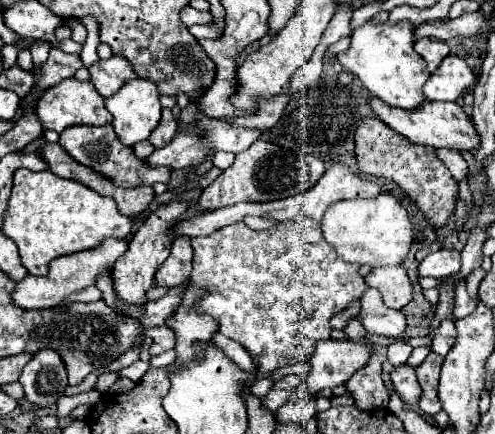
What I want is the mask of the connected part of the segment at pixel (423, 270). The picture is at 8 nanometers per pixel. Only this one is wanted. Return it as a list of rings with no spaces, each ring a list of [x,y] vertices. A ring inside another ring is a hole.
[[[437,250],[429,254],[419,264],[421,276],[433,276],[433,278],[445,278],[461,272],[461,252],[459,250]]]

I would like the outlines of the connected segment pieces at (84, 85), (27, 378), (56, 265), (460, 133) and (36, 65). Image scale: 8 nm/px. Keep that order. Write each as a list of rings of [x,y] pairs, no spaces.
[[[75,78],[69,80],[61,80],[59,84],[47,88],[41,98],[37,100],[37,108],[35,114],[39,116],[41,124],[45,130],[55,130],[55,132],[63,132],[69,126],[77,126],[77,124],[89,124],[89,126],[103,126],[109,124],[109,112],[105,110],[103,98],[101,94],[97,94],[95,86],[87,80],[87,82],[77,82]]]
[[[41,348],[23,368],[21,380],[25,398],[39,408],[51,406],[67,388],[67,370],[61,356],[51,348]]]
[[[111,238],[111,240],[105,240],[103,246],[99,246],[97,250],[87,250],[87,252],[77,252],[77,254],[67,254],[67,256],[55,258],[49,264],[49,274],[47,276],[31,276],[31,274],[27,274],[21,282],[17,282],[15,288],[13,288],[13,292],[11,292],[11,300],[13,300],[15,306],[19,306],[23,310],[55,308],[69,294],[91,286],[93,280],[97,278],[97,274],[101,270],[105,270],[105,266],[113,266],[115,260],[125,250],[127,250],[127,240],[115,240],[115,238]]]
[[[367,94],[367,100],[373,106],[375,114],[387,126],[391,126],[395,132],[403,134],[409,142],[425,144],[425,146],[433,146],[433,148],[457,148],[461,152],[469,152],[469,150],[477,148],[477,142],[479,142],[477,132],[473,130],[473,124],[465,116],[463,108],[457,106],[455,102],[429,102],[429,100],[425,100],[423,106],[419,106],[415,110],[403,110],[403,108],[387,106],[385,102],[381,102],[373,94]]]
[[[37,42],[31,48],[31,56],[33,56],[33,70],[31,72],[37,72],[43,66],[43,62],[47,60],[47,54],[49,54],[49,48],[45,42]]]

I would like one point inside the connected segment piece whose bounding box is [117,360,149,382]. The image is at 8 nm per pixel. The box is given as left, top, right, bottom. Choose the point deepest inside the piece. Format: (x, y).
(135, 372)

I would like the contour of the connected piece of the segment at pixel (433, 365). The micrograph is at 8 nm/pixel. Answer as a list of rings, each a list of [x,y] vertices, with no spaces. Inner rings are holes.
[[[429,352],[425,362],[421,366],[417,366],[417,378],[421,380],[423,396],[429,398],[429,402],[433,402],[433,404],[439,404],[439,398],[437,398],[437,384],[439,382],[437,380],[441,374],[441,366],[443,366],[443,358],[435,352]]]

